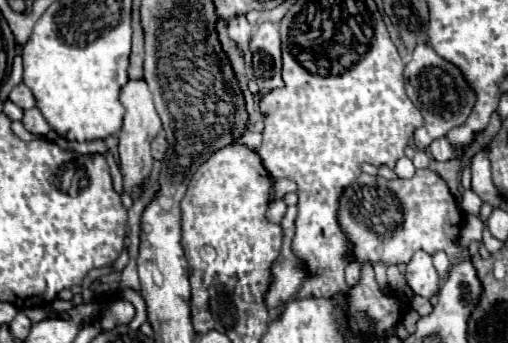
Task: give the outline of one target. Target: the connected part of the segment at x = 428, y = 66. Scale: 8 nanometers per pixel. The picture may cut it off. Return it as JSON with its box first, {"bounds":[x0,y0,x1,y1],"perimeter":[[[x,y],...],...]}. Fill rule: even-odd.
{"bounds":[404,44,476,150],"perimeter":[[[418,44],[412,52],[412,62],[406,64],[404,76],[408,84],[418,92],[418,108],[426,120],[424,128],[416,130],[414,142],[416,148],[426,150],[436,138],[444,138],[454,126],[462,126],[466,118],[472,114],[476,104],[476,92],[464,78],[462,70],[452,62],[444,60],[430,44]]]}

